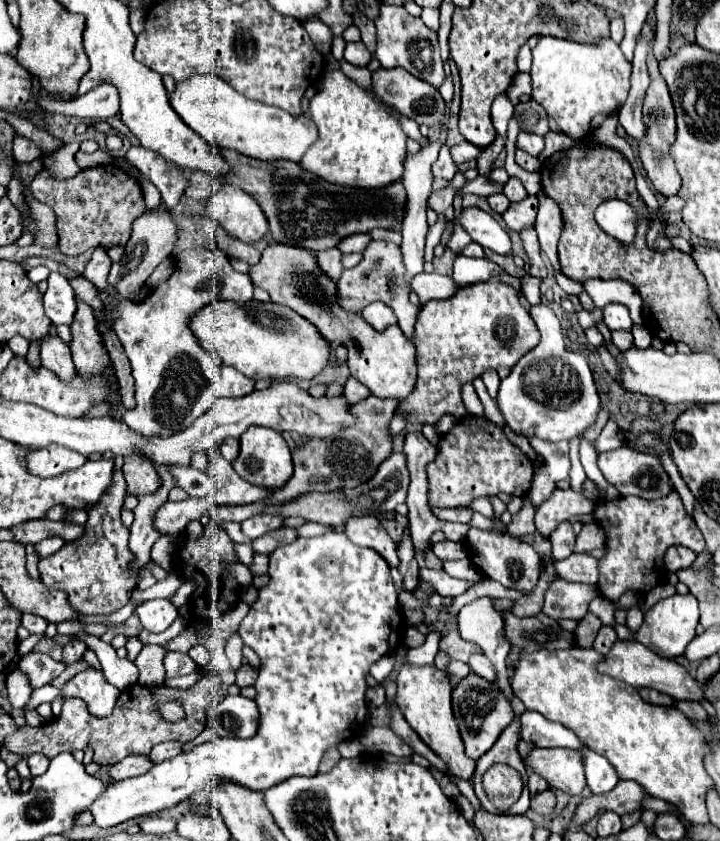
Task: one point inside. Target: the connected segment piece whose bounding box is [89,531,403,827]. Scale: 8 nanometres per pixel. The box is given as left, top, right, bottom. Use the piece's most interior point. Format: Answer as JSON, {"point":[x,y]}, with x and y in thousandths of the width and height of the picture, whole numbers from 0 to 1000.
{"point":[458,727]}

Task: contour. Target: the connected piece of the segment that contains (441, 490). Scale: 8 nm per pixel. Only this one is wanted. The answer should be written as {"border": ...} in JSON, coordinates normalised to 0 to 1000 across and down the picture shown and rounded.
{"border":[[[646,496],[618,515],[607,529],[607,543],[593,553],[596,598],[604,603],[649,603],[663,591],[693,586],[729,589],[740,570],[740,551],[715,532],[696,510],[674,496]]]}

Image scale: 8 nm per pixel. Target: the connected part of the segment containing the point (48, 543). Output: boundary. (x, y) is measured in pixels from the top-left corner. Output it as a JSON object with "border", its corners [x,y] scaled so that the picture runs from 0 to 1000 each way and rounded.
{"border":[[[68,639],[68,641],[60,641],[54,648],[49,648],[49,658],[54,665],[63,665],[68,660],[74,660],[85,648],[90,648],[88,641],[82,639]]]}

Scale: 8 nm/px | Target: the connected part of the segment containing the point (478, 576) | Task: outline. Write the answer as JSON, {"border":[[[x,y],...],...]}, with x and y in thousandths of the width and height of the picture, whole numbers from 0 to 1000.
{"border":[[[640,665],[640,667],[618,667],[615,669],[615,677],[626,684],[626,686],[640,686],[640,688],[649,688],[649,691],[671,691],[674,684],[668,679],[663,679],[660,674],[654,674],[657,669],[651,665]]]}

